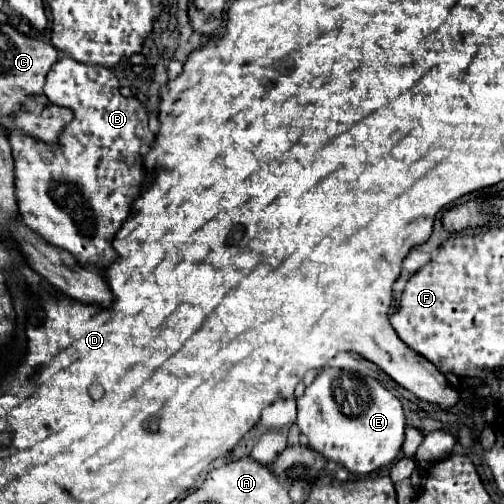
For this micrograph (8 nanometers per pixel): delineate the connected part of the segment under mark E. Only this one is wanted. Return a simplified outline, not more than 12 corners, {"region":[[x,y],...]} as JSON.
{"region":[[324,369],[298,401],[308,445],[352,475],[392,463],[406,417],[376,379]]}

